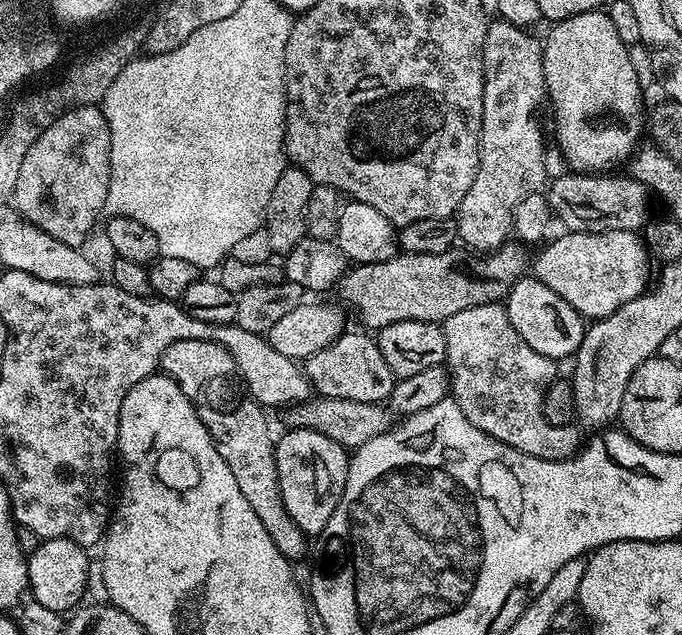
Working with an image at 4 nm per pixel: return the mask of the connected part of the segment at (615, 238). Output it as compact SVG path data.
M565 231L556 241L545 243L539 249L540 257L534 260L534 275L554 294L561 296L585 318L599 318L614 314L626 302L638 298L649 287L648 259L650 253L641 237L634 232L570 232Z

